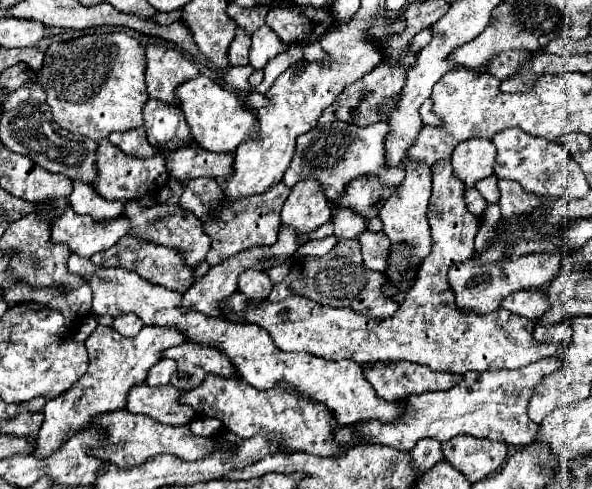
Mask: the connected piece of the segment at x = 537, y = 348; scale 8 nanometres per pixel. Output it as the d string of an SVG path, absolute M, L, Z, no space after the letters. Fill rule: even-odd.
M451 162L447 166L437 166L433 174L433 194L429 202L429 226L431 226L431 238L433 238L433 250L423 260L415 284L407 292L405 300L401 302L397 314L393 318L385 320L371 320L361 314L355 314L353 310L347 308L325 308L319 306L317 302L301 296L291 296L283 302L271 304L267 300L263 302L249 302L243 294L235 292L231 298L223 302L223 310L247 310L247 322L257 324L271 332L273 342L285 350L285 352L309 352L325 360L355 360L357 364L367 364L373 360L381 362L397 362L397 360L407 360L407 362L417 362L425 364L435 372L451 372L451 374L465 374L467 370L503 370L503 368L523 368L535 360L547 358L547 356L561 356L563 350L567 350L567 344L535 344L533 342L533 324L531 320L523 320L521 316L515 316L503 308L497 308L487 314L477 314L477 312L463 312L459 310L455 302L455 294L447 282L447 273L453 264L461 263L475 256L473 248L473 238L479 230L479 218L473 216L467 206L465 206L465 186L451 174ZM287 310L287 322L279 322L277 312Z

